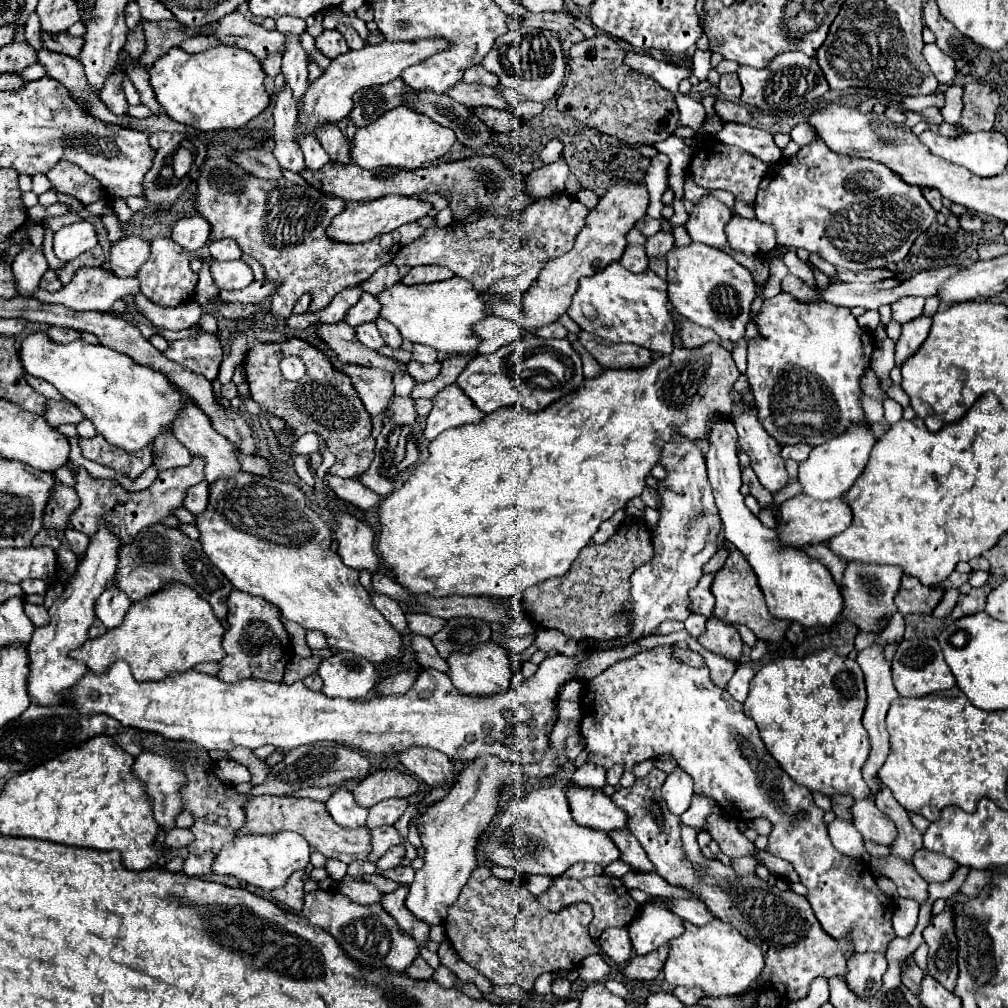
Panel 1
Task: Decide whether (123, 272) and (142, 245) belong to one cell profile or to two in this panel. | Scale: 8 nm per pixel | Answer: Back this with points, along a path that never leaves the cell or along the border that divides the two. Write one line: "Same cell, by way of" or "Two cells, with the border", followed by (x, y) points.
Same cell, by way of (124, 273)

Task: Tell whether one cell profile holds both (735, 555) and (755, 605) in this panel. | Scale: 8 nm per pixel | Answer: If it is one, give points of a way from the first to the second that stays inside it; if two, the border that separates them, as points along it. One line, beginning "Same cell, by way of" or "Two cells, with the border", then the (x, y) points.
Same cell, by way of (744, 582)

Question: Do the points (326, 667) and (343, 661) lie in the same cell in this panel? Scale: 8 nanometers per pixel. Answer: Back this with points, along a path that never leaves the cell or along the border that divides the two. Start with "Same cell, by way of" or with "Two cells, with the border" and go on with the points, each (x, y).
Same cell, by way of (329, 670)

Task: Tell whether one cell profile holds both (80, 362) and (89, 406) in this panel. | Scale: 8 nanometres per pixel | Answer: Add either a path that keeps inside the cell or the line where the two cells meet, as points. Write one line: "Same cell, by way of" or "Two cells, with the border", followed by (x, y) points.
Same cell, by way of (88, 405)

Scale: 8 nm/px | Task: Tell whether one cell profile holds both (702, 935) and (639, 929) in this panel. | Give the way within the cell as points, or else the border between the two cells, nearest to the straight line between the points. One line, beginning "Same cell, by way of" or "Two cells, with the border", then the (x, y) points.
Two cells, with the border (667, 945), (672, 938), (677, 938), (684, 932), (683, 921)

